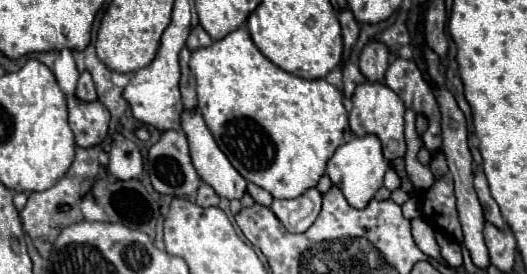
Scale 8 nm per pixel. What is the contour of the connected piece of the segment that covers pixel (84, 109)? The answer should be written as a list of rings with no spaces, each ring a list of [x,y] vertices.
[[[67,98],[67,104],[75,144],[81,148],[101,144],[109,130],[109,110],[101,102],[81,102],[77,98]]]

